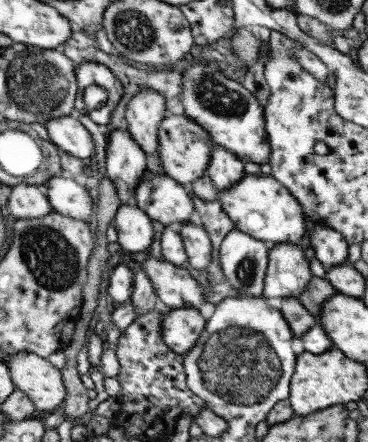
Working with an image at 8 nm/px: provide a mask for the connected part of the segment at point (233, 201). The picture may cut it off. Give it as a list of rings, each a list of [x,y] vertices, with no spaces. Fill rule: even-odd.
[[[244,173],[230,188],[217,193],[221,208],[233,221],[235,228],[269,245],[273,243],[298,244],[304,236],[304,218],[301,206],[293,196],[269,175]]]

